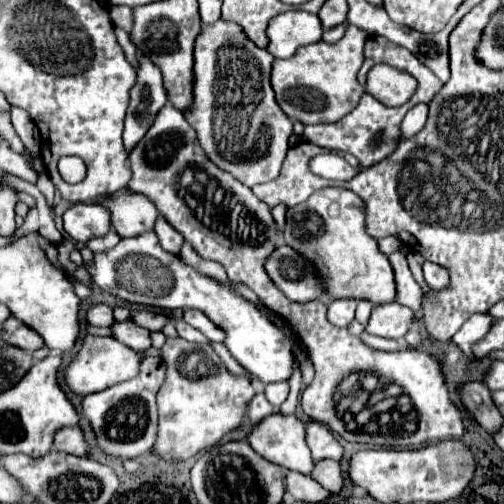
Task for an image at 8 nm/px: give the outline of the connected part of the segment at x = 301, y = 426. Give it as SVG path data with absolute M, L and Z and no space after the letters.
M271 413L261 421L261 425L255 425L253 431L247 437L249 445L253 447L255 453L259 453L263 459L281 465L289 471L299 471L299 473L309 473L313 469L313 459L305 443L305 423L299 421L295 415L283 415L283 413Z

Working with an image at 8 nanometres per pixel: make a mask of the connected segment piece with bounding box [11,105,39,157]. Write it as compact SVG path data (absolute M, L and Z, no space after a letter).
M11 105L11 123L17 131L17 135L21 137L21 141L25 143L25 149L29 151L31 157L35 157L39 153L39 147L35 147L33 143L33 121L29 117L29 113L25 113L25 109L17 109L15 105Z

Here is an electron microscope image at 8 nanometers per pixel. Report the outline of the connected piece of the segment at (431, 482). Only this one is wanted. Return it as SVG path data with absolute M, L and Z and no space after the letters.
M459 439L427 445L417 451L395 449L365 449L357 451L349 461L349 479L353 485L367 489L367 493L381 503L441 503L463 493L475 471L473 453Z

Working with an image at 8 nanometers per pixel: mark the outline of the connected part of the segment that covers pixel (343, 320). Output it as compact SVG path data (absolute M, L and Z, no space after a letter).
M353 299L331 301L329 309L327 309L327 319L335 327L347 327L355 319L355 307L357 307L357 301L353 301Z

